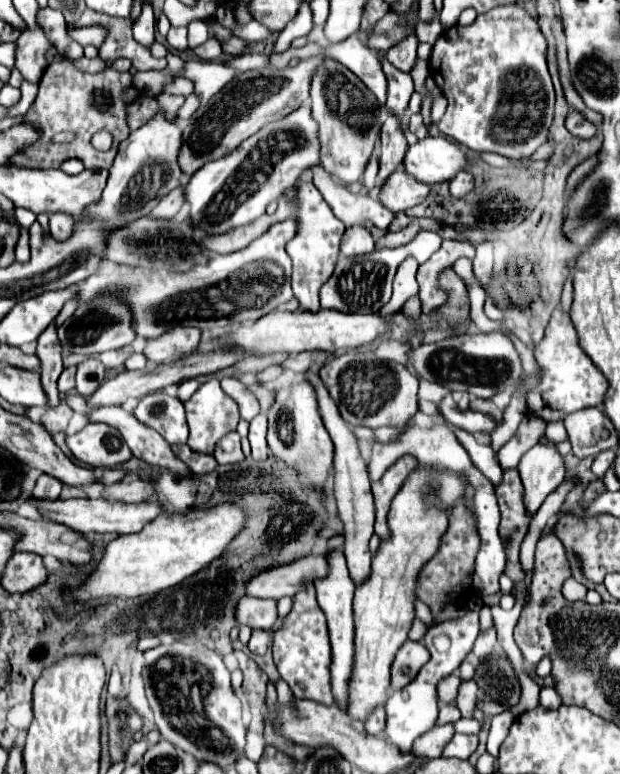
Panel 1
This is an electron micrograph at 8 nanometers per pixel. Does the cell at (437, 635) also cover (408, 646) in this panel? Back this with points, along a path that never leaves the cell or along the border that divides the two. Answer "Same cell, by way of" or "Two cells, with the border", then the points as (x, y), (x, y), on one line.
Two cells, with the border (392, 690), (406, 687), (419, 674), (421, 667), (429, 661), (429, 650), (422, 642)

